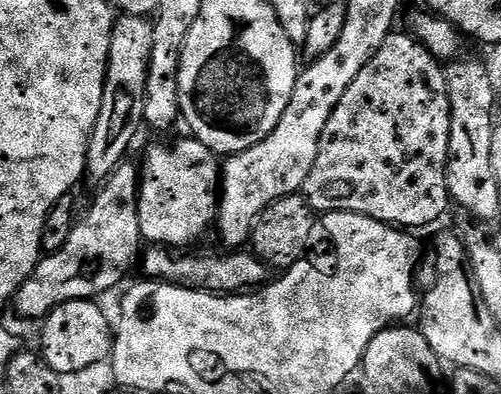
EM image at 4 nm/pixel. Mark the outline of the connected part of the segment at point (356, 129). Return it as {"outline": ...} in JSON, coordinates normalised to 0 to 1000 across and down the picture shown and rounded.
{"outline":[[[788,79],[774,99],[766,99],[766,119],[735,150],[727,180],[703,201],[703,221],[687,231],[687,251],[671,261],[671,282],[663,282],[663,302],[655,302],[655,322],[647,322],[647,343],[639,343],[639,383],[631,383],[631,416],[607,454],[599,490],[619,518],[629,543],[649,546],[653,541],[709,541],[741,551],[752,561],[764,561],[768,571],[800,576],[810,586],[842,581],[864,561],[874,561],[890,541],[890,528],[900,528],[902,513],[898,487],[890,472],[890,416],[894,414],[894,353],[902,332],[902,282],[898,279],[898,244],[894,241],[894,211],[890,208],[890,180],[884,157],[862,142],[850,122],[828,104],[816,81]]]}

